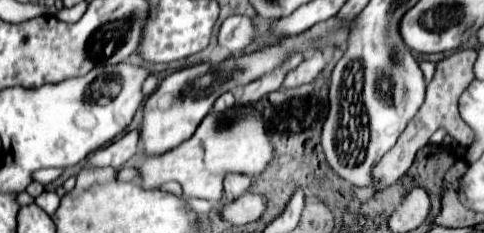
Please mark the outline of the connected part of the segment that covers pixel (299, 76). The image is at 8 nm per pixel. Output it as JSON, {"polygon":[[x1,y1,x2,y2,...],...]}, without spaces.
{"polygon":[[316,51,312,57,308,57,306,61,302,61,294,71,290,71,284,79,284,87,298,87,298,85,306,85,310,81,314,81,320,71,326,67,326,57,322,51]]}

